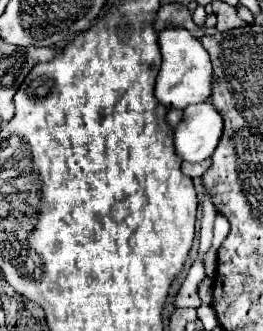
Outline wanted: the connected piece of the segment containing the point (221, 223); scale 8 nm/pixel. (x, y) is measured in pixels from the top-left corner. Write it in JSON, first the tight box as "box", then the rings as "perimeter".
{"box":[212,214,230,250],"perimeter":[[[218,214],[218,216],[216,216],[216,222],[214,222],[214,238],[212,238],[212,248],[214,248],[214,250],[218,250],[218,248],[222,246],[224,238],[228,236],[228,232],[230,232],[230,224],[228,224],[226,216]]]}

